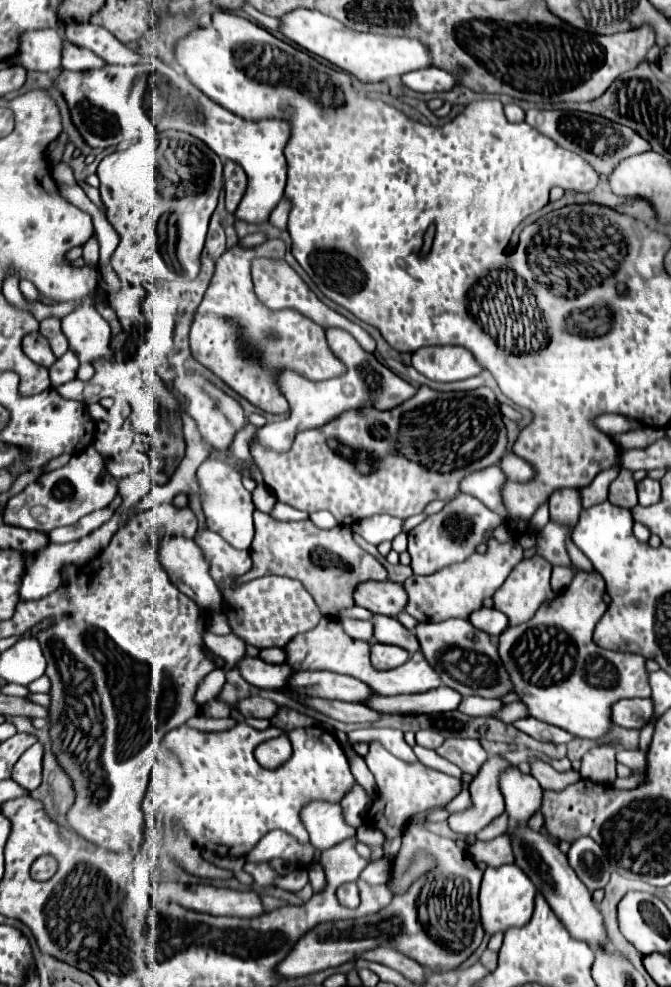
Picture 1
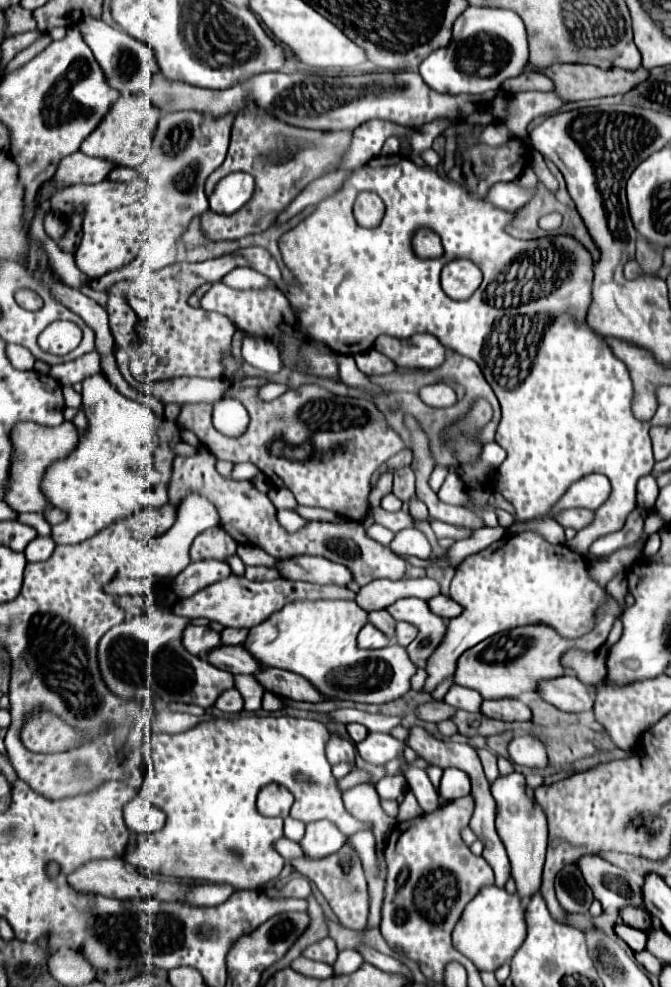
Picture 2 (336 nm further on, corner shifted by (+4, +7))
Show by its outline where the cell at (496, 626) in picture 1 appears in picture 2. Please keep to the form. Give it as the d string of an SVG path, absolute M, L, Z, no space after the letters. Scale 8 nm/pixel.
M438 595L438 597L432 597L430 599L430 609L434 611L434 613L438 613L440 617L444 617L444 619L454 619L454 617L458 617L458 615L462 615L462 605L458 605L454 599L450 599L450 597L446 597L446 595Z

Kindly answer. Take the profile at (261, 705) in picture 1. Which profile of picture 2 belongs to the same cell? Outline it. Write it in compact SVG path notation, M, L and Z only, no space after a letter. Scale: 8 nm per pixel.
M228 689L216 699L216 707L224 713L240 713L244 707L244 699L238 689Z

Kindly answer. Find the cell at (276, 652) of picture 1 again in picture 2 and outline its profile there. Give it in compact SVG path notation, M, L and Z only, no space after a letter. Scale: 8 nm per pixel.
M224 629L220 635L224 645L244 645L248 637L248 629Z

